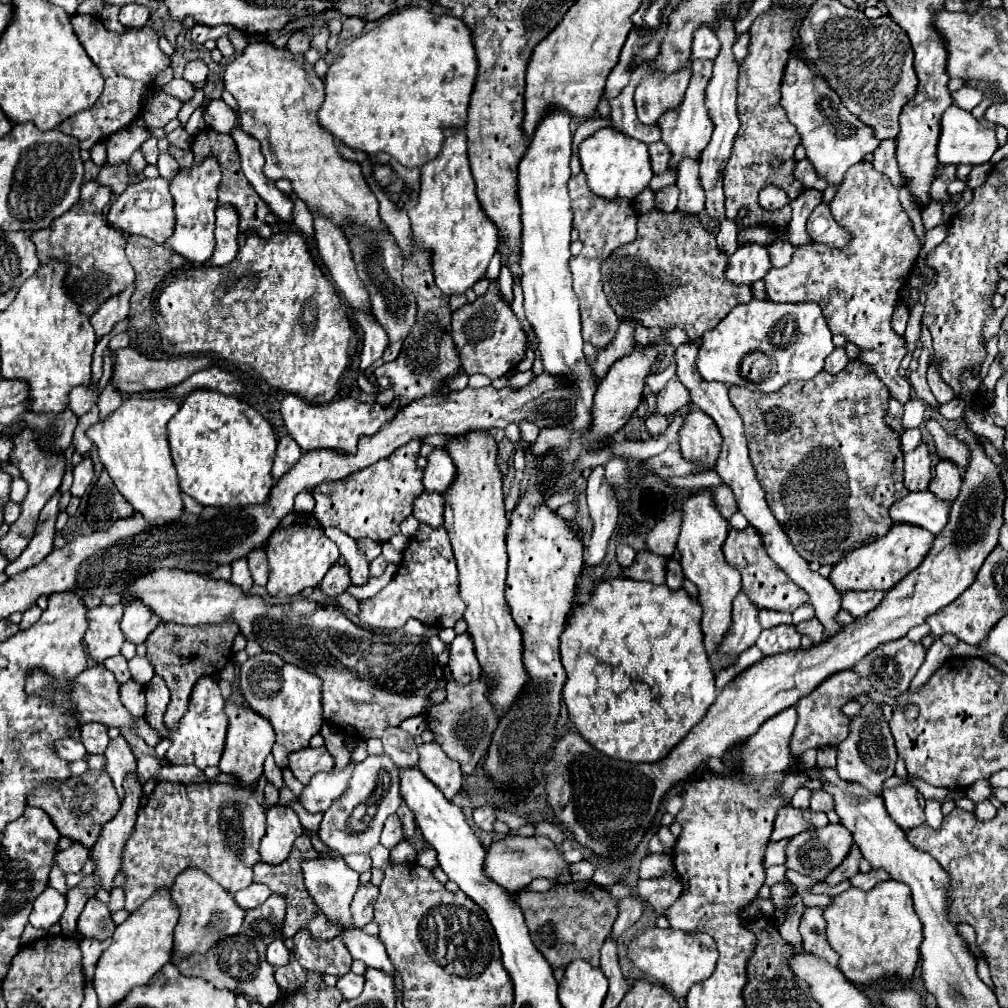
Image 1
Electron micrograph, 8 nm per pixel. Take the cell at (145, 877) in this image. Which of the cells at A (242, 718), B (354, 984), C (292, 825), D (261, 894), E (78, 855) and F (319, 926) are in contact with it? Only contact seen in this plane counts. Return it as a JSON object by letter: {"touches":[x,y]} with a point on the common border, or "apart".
{"A":{"touches":[242,786]},"B":"apart","C":{"touches":[263,836]},"D":{"touches":[242,888]},"E":"apart","F":{"touches":[252,870]}}

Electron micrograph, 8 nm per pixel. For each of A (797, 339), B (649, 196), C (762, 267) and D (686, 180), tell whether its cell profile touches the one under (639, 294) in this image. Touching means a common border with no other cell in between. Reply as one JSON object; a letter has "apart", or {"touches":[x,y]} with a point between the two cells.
{"A":{"touches":[725,316]},"B":{"touches":[646,212]},"C":{"touches":[728,278]},"D":{"touches":[686,212]}}

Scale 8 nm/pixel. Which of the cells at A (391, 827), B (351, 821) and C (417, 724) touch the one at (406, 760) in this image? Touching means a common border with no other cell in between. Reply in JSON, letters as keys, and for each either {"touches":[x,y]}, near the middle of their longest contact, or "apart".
{"A":"apart","B":{"touches":[391,760]},"C":{"touches":[406,732]}}

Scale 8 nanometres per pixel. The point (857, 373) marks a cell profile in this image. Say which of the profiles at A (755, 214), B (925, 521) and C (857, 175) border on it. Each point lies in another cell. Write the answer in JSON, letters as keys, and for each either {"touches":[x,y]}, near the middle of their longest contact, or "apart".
{"A":"apart","B":{"touches":[892,504]},"C":{"touches":[875,374]}}

